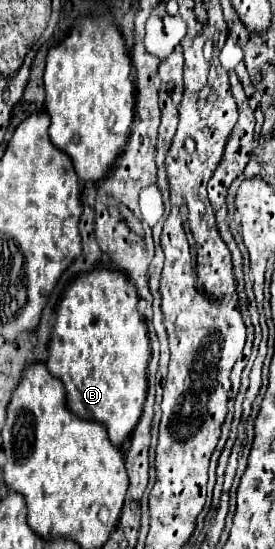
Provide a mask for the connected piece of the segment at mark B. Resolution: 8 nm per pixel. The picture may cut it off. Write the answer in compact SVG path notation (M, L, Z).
M94 269L90 273L82 273L76 281L68 287L64 299L56 311L56 325L48 345L48 371L64 383L68 409L76 413L80 419L96 421L106 427L110 443L120 447L134 431L140 415L142 405L148 391L148 359L150 359L150 339L146 333L146 323L138 315L136 309L138 293L130 279L114 269Z

